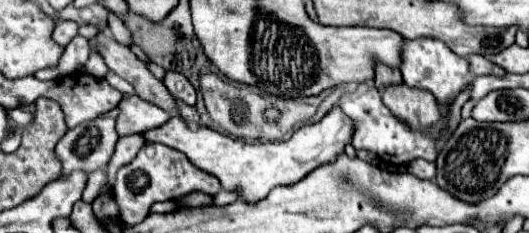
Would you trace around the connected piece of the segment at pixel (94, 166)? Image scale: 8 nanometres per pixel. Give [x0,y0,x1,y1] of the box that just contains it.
[54,118,118,176]

